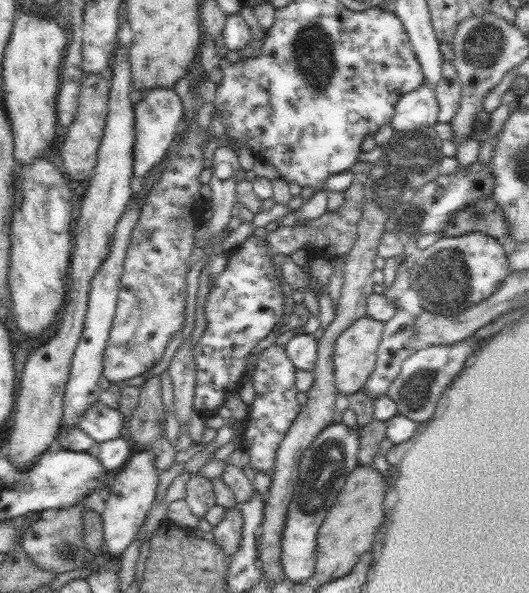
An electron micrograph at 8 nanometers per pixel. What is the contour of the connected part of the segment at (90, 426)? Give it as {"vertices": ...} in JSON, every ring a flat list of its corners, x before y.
{"vertices":[[98,400,80,415,78,427,101,443,122,436,124,418,118,409,110,408]]}

